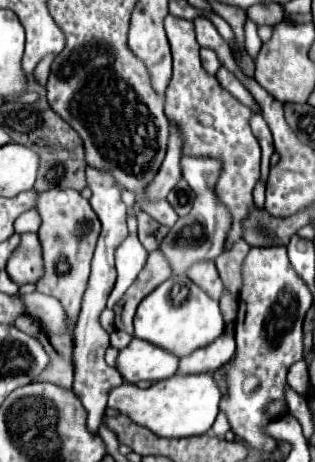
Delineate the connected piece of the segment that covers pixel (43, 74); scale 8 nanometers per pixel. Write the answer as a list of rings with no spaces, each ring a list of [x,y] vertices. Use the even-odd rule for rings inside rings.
[[[47,55],[47,57],[45,57],[45,59],[43,59],[39,65],[37,65],[37,69],[35,69],[33,77],[35,77],[35,81],[37,81],[39,85],[45,85],[47,75],[49,75],[49,67],[51,67],[53,59],[55,59],[55,55]]]

